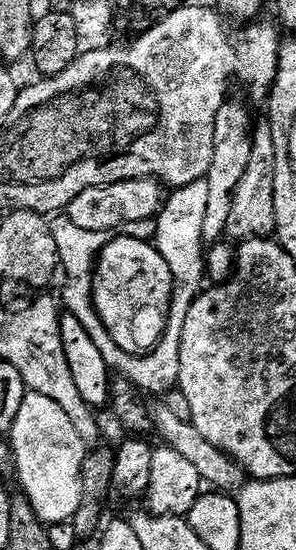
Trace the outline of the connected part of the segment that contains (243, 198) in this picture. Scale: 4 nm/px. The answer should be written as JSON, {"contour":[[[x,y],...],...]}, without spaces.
{"contour":[[[268,117],[254,121],[251,126],[253,143],[251,158],[247,160],[247,170],[243,172],[243,180],[239,180],[239,188],[235,188],[235,196],[231,204],[231,216],[227,216],[225,234],[230,239],[267,238],[277,229],[275,220],[275,140]]]}

